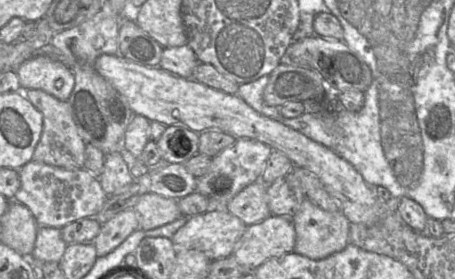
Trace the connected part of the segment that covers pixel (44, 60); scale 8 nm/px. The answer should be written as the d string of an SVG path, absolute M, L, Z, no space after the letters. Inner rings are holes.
M36 55L16 70L21 89L40 89L61 101L67 101L75 85L72 71L49 55Z

